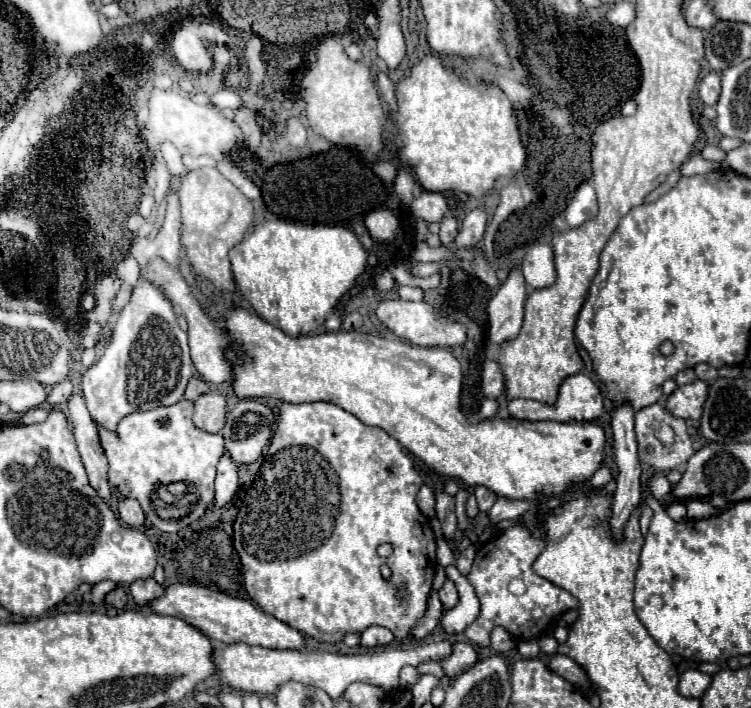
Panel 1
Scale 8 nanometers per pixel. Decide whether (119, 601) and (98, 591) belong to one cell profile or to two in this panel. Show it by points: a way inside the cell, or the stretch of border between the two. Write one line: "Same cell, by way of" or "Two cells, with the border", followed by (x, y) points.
Two cells, with the border (103, 602), (105, 597), (112, 590), (114, 590), (114, 588), (117, 587), (117, 585)

